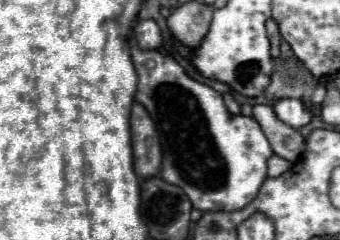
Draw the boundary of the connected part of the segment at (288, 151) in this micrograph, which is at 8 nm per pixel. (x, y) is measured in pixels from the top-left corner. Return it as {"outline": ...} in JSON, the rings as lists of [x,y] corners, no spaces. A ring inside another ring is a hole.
{"outline":[[[254,105],[252,115],[260,123],[260,127],[266,133],[266,137],[268,137],[268,141],[272,145],[272,151],[276,155],[280,155],[280,157],[284,157],[284,159],[288,159],[292,163],[300,159],[300,155],[306,149],[306,139],[296,129],[282,123],[276,117],[272,105]],[[294,141],[296,141],[296,149],[292,147]]]}

